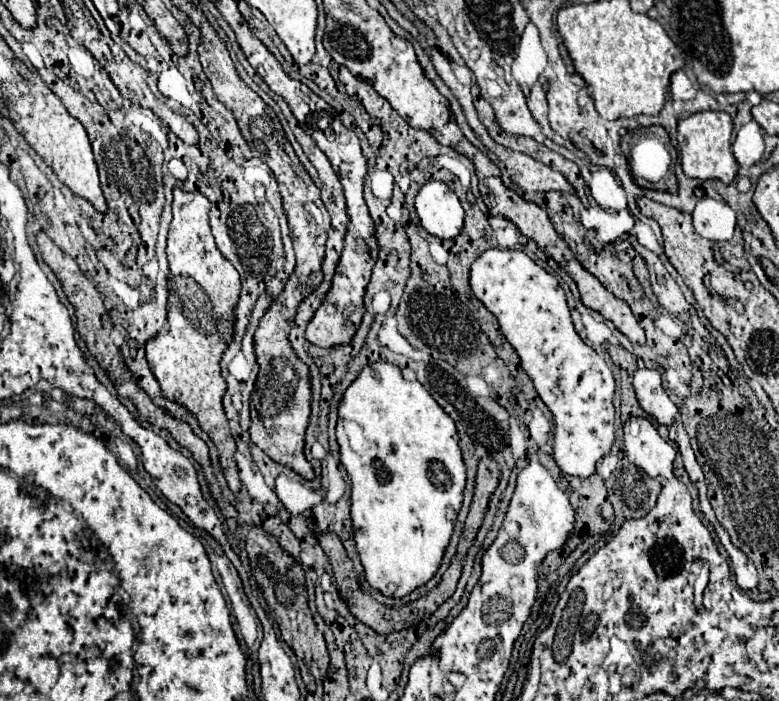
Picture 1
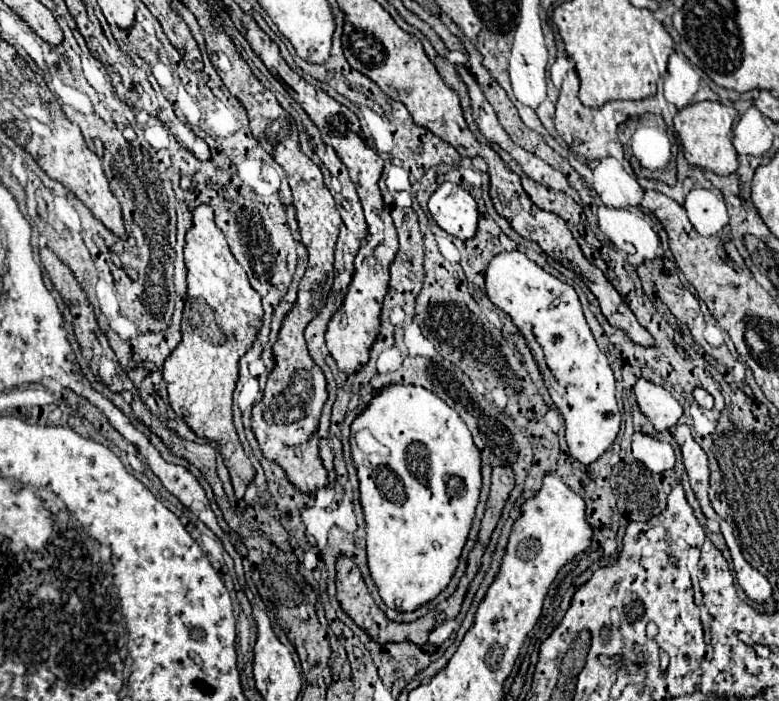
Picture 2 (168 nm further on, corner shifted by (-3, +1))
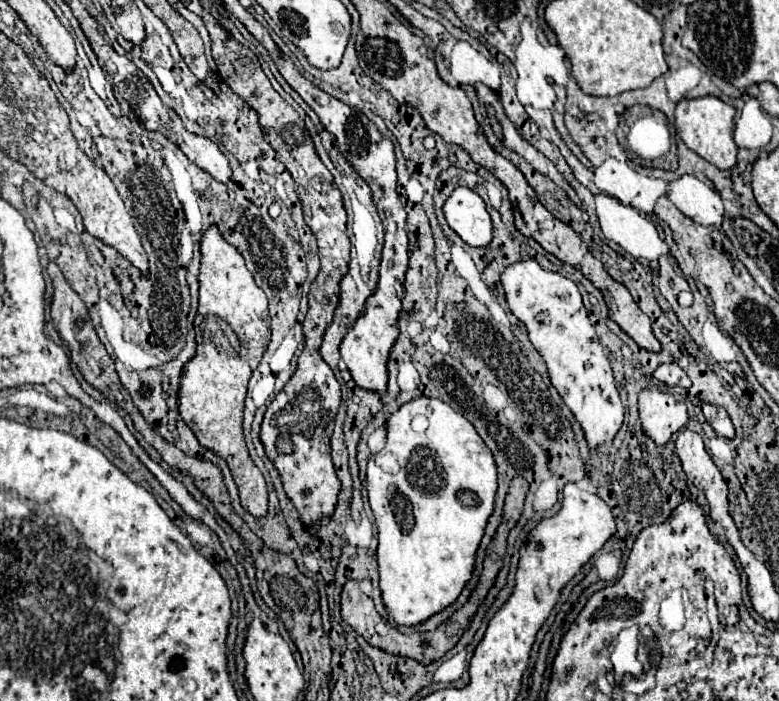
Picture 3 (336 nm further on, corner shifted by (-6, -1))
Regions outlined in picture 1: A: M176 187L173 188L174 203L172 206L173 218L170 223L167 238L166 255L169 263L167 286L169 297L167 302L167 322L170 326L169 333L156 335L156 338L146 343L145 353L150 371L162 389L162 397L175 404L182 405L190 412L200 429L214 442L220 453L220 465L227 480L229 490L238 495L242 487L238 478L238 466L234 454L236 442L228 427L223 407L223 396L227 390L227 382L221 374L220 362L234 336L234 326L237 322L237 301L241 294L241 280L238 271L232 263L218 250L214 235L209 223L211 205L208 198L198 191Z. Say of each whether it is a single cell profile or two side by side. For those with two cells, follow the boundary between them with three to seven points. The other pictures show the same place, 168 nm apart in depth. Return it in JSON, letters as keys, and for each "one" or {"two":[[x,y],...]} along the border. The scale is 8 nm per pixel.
{"A":"one"}

